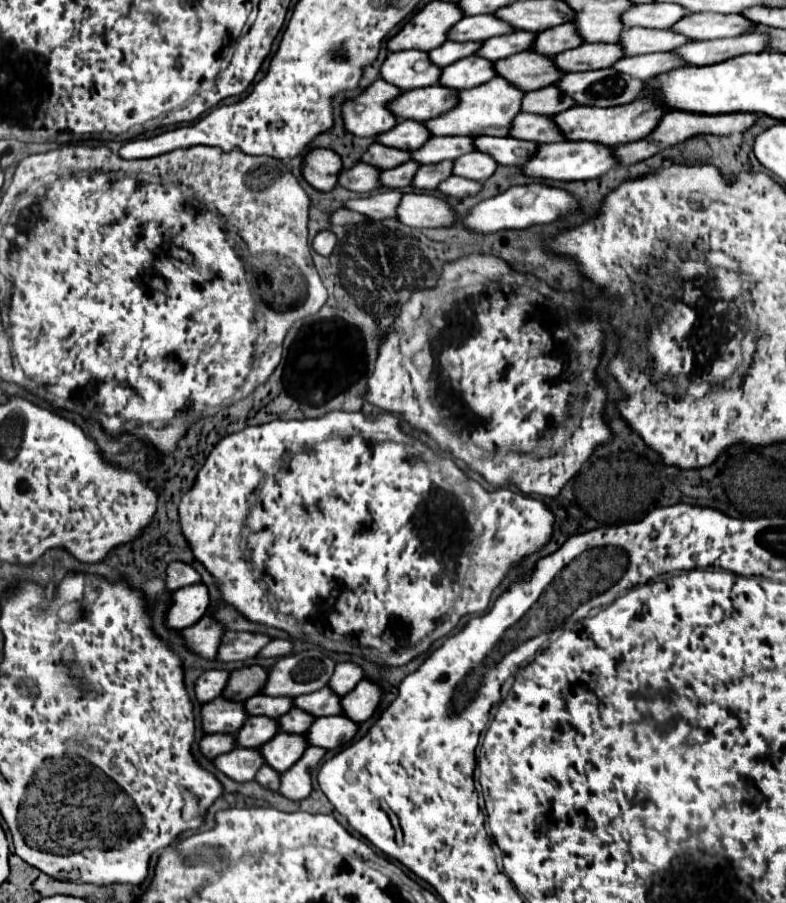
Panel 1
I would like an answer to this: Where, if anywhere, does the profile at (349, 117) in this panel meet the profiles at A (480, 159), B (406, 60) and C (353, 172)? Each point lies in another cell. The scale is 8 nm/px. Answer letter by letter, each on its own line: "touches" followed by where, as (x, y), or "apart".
A: apart
B: touches (391, 84)
C: apart

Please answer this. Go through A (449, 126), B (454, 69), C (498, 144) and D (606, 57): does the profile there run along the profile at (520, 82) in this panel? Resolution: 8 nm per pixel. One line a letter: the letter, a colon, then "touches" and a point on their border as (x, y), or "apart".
A: touches (510, 83)
B: touches (493, 69)
C: apart
D: touches (555, 66)

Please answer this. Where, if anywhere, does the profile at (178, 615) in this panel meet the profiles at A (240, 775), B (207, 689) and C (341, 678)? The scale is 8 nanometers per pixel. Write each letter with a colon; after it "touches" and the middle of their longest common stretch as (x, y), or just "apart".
A: apart
B: apart
C: apart

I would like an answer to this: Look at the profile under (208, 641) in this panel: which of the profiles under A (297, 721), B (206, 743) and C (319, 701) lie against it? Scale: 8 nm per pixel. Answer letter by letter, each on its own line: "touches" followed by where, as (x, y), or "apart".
A: apart
B: apart
C: apart

